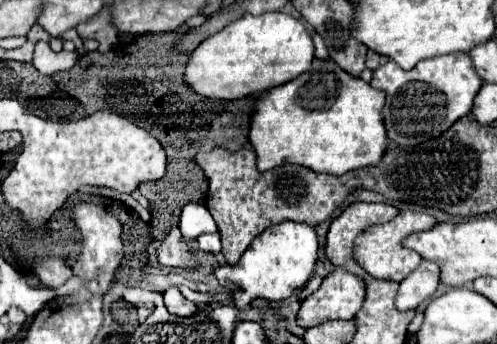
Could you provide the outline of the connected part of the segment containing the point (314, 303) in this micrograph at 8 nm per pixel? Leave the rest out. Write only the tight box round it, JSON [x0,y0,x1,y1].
[298,266,366,328]

